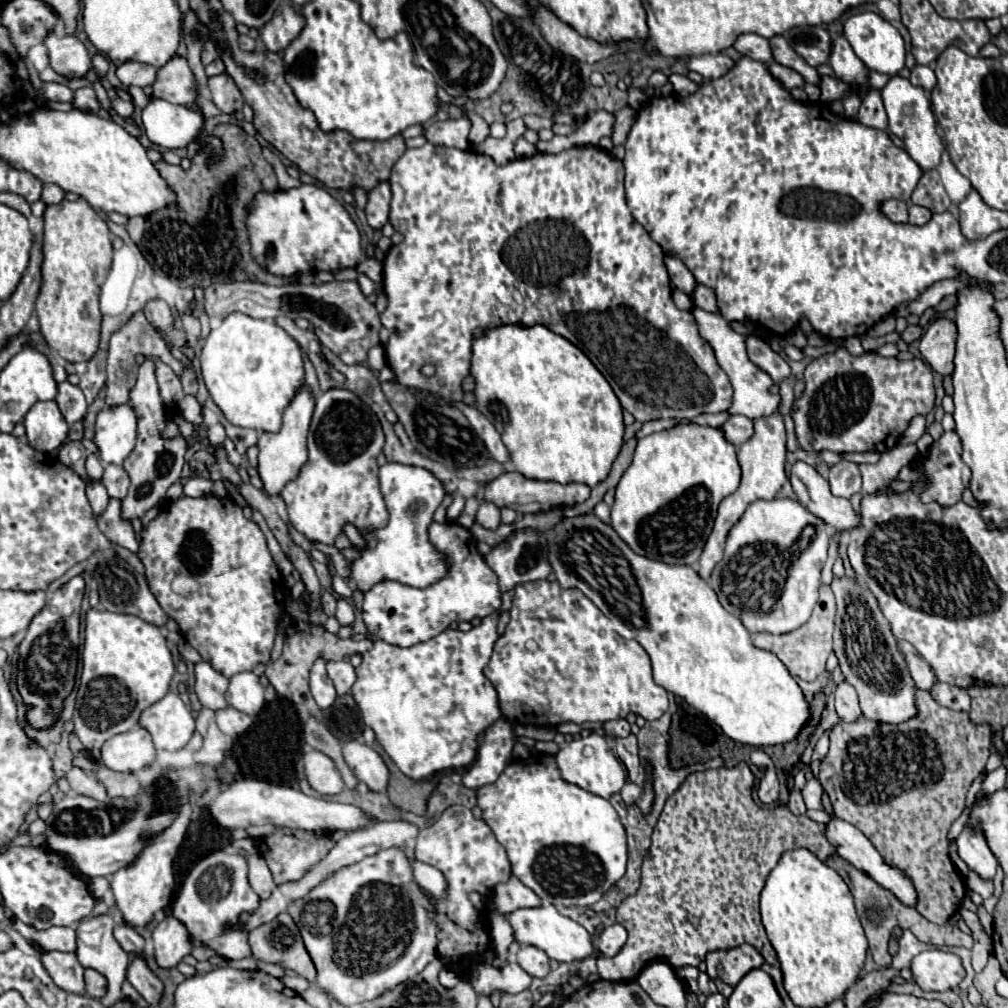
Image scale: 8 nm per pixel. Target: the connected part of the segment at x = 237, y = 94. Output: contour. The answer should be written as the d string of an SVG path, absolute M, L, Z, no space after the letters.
M227 73L209 77L209 91L211 91L213 103L223 113L235 113L235 111L243 109L243 105L245 105L243 97L241 97L241 91L237 89L235 81Z

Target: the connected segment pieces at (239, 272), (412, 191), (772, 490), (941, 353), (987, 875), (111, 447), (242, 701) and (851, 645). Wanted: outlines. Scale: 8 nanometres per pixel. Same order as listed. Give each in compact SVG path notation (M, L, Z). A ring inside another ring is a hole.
M217 125L213 137L221 139L223 155L209 155L205 151L197 151L191 159L191 167L183 171L179 165L169 165L165 161L157 161L155 167L159 175L165 179L169 189L175 193L175 203L169 209L161 209L151 213L149 217L131 217L127 231L131 239L137 243L149 265L153 265L157 275L169 277L179 287L203 287L215 283L231 283L231 281L257 281L265 285L285 285L287 281L295 281L299 275L285 279L265 273L253 257L249 257L249 239L245 237L245 217L247 217L247 203L259 191L275 191L277 177L273 167L263 159L261 145L255 137L247 135L239 125Z
M429 141L419 149L407 149L393 165L389 177L389 185L393 193L389 221L395 227L395 231L403 235L403 241L399 245L393 245L383 261L383 289L389 305L387 311L381 315L381 321L387 329L395 329L395 333L389 337L385 345L387 365L395 373L393 381L417 393L427 393L429 397L433 397L437 405L463 401L461 383L469 375L471 345L477 337L481 337L487 329L495 329L501 325L521 325L521 327L545 325L553 333L571 341L593 361L593 365L603 373L603 377L613 387L623 409L629 411L641 423L653 419L693 419L701 413L727 411L731 407L731 395L733 395L729 379L725 377L725 371L717 365L711 345L699 335L693 313L675 307L671 299L671 281L663 263L665 253L661 245L657 245L629 213L629 207L625 203L625 189L621 181L623 181L621 161L615 159L611 153L593 145L571 147L557 155L535 153L533 157L513 159L507 165L497 165L489 155L477 151L461 151L445 145L433 145ZM427 363L435 365L433 377L425 377L421 373L421 367Z
M773 413L769 417L755 419L755 433L753 433L753 437L749 441L745 441L737 449L737 457L739 457L739 465L741 465L741 471L743 471L741 485L733 495L725 497L721 501L713 531L711 531L709 539L707 539L707 543L705 543L701 559L699 559L699 575L705 581L709 579L713 567L721 561L727 535L729 535L731 527L741 519L747 505L757 501L757 499L773 499L777 495L777 491L783 487L783 483L787 481L787 475L785 475L785 425L783 425L783 417L779 413Z
M939 317L935 319L925 335L921 337L919 351L923 359L941 375L951 375L955 369L955 341L957 341L957 325L953 319Z
M963 829L957 839L957 853L967 863L971 871L975 871L981 879L993 879L997 869L997 859L989 853L985 839L979 833Z
M129 403L117 407L105 407L97 415L95 445L99 447L99 459L105 463L121 465L133 451L137 441L137 413Z
M237 673L229 681L227 701L237 711L247 713L249 717L257 717L257 713L265 705L263 691L265 689L261 687L259 677L255 673Z
M835 577L831 591L837 601L833 651L839 659L843 679L855 687L863 715L877 723L905 723L917 715L915 691L917 685L907 669L907 661L897 647L897 639L891 633L891 625L881 613L875 595L853 577ZM905 671L905 685L903 685Z

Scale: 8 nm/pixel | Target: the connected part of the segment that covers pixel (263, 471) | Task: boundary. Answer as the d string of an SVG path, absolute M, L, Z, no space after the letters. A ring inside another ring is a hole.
M301 387L301 391L295 395L295 399L291 401L291 405L287 407L283 415L283 429L279 433L263 433L257 443L259 447L257 471L263 481L263 489L267 491L269 497L277 497L281 489L299 475L301 467L307 461L307 431L309 431L309 421L313 415L313 405L315 405L315 399L307 391L307 387Z

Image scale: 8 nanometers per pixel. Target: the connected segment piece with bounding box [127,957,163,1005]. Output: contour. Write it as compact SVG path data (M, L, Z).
M137 957L129 971L127 971L127 981L143 995L143 999L149 1005L157 1005L161 1001L163 995L163 983L149 971L149 967L145 965L145 961L141 957Z

